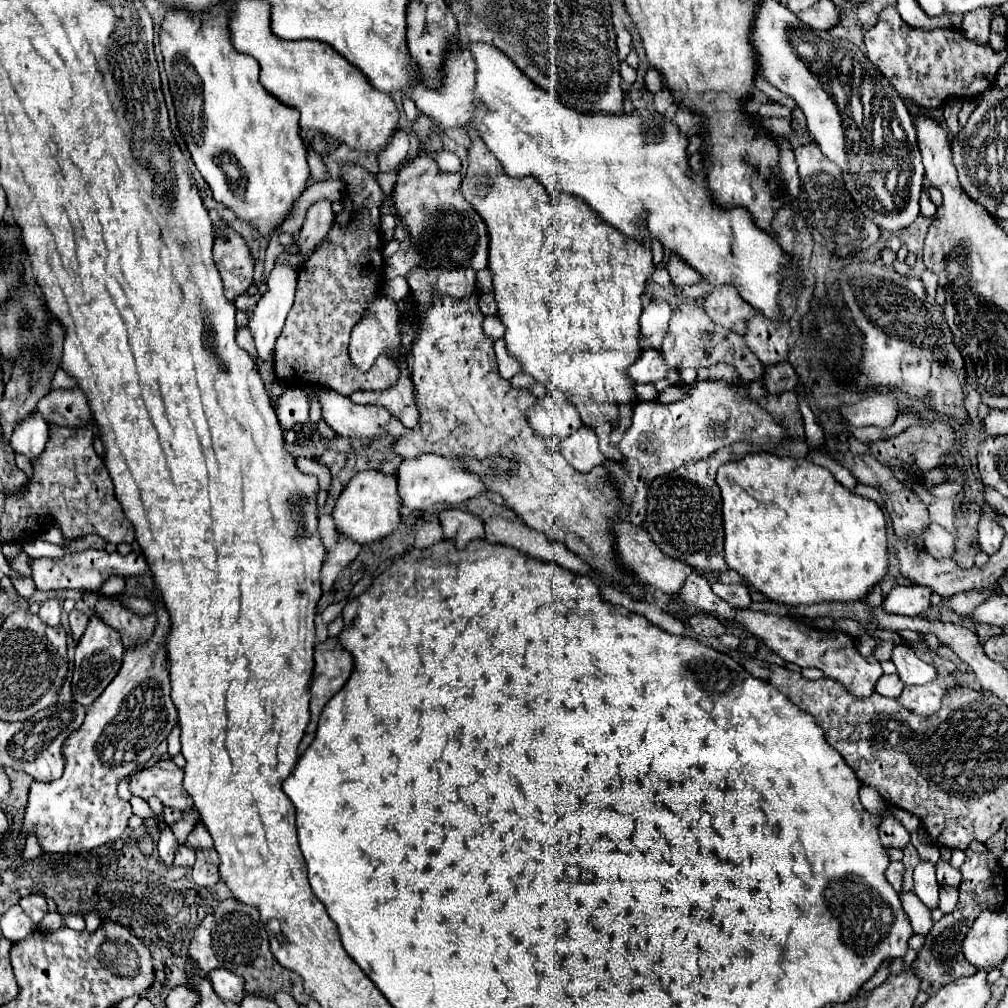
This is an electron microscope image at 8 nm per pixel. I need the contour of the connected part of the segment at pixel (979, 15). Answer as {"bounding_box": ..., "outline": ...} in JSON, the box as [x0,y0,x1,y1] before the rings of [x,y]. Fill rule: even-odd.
{"bounding_box":[962,8,998,44],"outline":[[[980,8],[980,10],[968,12],[962,22],[964,36],[968,36],[970,40],[974,40],[978,44],[988,44],[990,20],[992,20],[994,10],[998,10],[998,8]]]}

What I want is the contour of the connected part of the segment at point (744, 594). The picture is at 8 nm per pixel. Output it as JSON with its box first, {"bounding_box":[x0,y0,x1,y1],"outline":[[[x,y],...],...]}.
{"bounding_box":[711,582,752,608],"outline":[[[714,582],[711,585],[712,591],[720,596],[728,604],[736,606],[736,608],[748,608],[752,604],[750,598],[750,588],[744,584],[723,584]]]}

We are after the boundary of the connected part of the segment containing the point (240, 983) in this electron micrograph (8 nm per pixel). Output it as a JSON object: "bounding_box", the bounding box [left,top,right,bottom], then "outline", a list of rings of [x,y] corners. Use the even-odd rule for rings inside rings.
{"bounding_box":[208,968,244,1006],"outline":[[[226,968],[220,970],[212,970],[208,974],[216,994],[230,1006],[238,1006],[240,1000],[244,998],[244,980],[240,980],[240,976],[236,976],[234,972],[228,972]]]}

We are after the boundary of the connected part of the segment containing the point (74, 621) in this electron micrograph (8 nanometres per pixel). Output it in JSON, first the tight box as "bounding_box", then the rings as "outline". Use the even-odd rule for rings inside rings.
{"bounding_box":[70,610,88,642],"outline":[[[72,610],[70,612],[70,632],[72,632],[72,638],[74,642],[78,642],[86,630],[86,624],[88,624],[88,618],[80,612],[80,610]]]}

